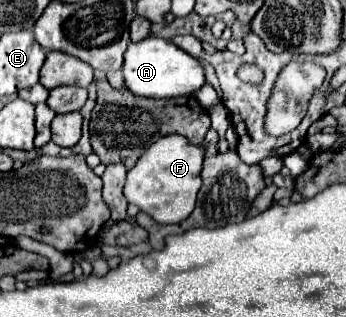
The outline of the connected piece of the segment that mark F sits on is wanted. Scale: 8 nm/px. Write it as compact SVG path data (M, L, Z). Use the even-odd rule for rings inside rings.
M212 128L209 129L201 145L191 145L181 135L167 135L157 139L157 143L153 143L145 151L145 155L141 155L141 159L135 163L135 167L127 173L123 189L125 199L137 205L147 215L151 215L157 223L179 223L187 219L187 215L195 209L197 191L201 187L201 167L205 151L211 143L217 143L218 140L218 135Z

